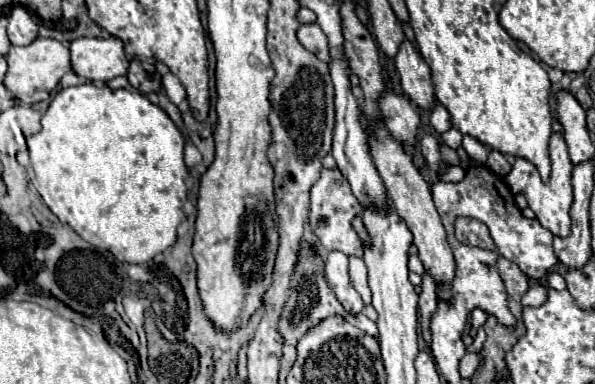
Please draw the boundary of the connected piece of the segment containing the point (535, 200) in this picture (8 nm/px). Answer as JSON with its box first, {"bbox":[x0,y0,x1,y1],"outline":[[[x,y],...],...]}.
{"bbox":[506,135,572,237],"outline":[[[552,135],[550,141],[550,159],[552,159],[552,173],[550,181],[542,183],[536,167],[526,159],[516,159],[512,171],[508,173],[506,181],[512,193],[522,193],[528,201],[528,207],[536,213],[536,219],[544,229],[548,229],[556,237],[568,237],[570,229],[570,205],[572,205],[572,161],[568,157],[568,149],[564,145],[562,135]]]}

